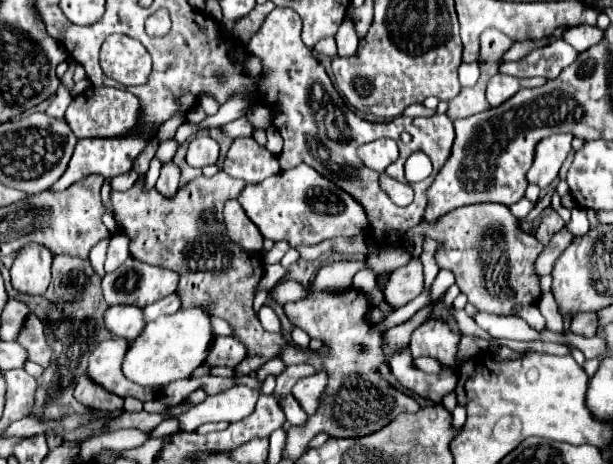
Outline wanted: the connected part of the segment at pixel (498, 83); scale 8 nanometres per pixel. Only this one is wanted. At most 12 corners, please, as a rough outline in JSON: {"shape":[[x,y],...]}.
{"shape":[[498,73],[488,82],[486,99],[492,108],[520,88],[546,84],[546,78],[517,78]]}

